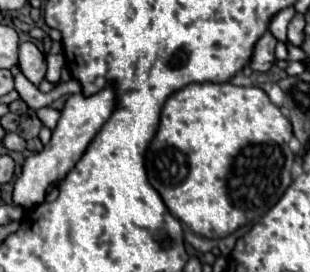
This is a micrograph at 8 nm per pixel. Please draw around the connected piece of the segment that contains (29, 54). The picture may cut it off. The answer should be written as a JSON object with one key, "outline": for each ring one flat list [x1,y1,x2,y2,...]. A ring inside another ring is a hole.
{"outline":[[32,42,20,44,20,70,34,86,38,86,44,80,44,76,46,76,46,58,38,50,36,44,32,44]]}

